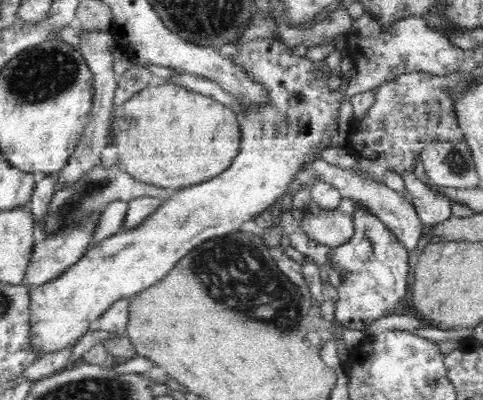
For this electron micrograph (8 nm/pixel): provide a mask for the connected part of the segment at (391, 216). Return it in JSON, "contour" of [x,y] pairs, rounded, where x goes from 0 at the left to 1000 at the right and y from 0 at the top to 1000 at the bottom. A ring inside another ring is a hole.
{"contour":[[[667,395],[663,403],[654,403],[646,408],[644,415],[634,418],[634,428],[650,433],[656,448],[671,450],[687,460],[689,468],[696,468],[706,485],[706,495],[745,503],[749,518],[758,518],[758,523],[799,560],[799,568],[845,628],[857,633],[857,628],[870,618],[870,603],[874,603],[874,593],[880,593],[884,573],[874,558],[874,550],[870,550],[861,520],[843,488],[832,488],[832,483],[824,478],[814,478],[795,458],[754,453],[725,425],[683,410]]]}

